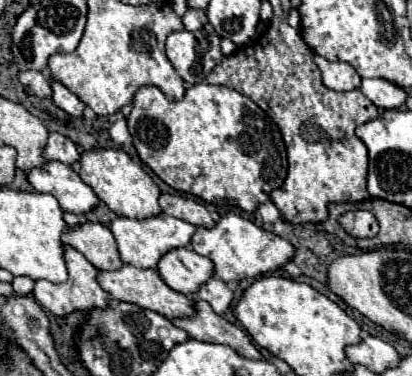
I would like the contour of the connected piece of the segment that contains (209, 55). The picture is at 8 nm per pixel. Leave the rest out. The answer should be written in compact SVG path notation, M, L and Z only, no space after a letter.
M173 32L167 38L167 58L187 84L199 84L223 60L221 38L207 32Z

